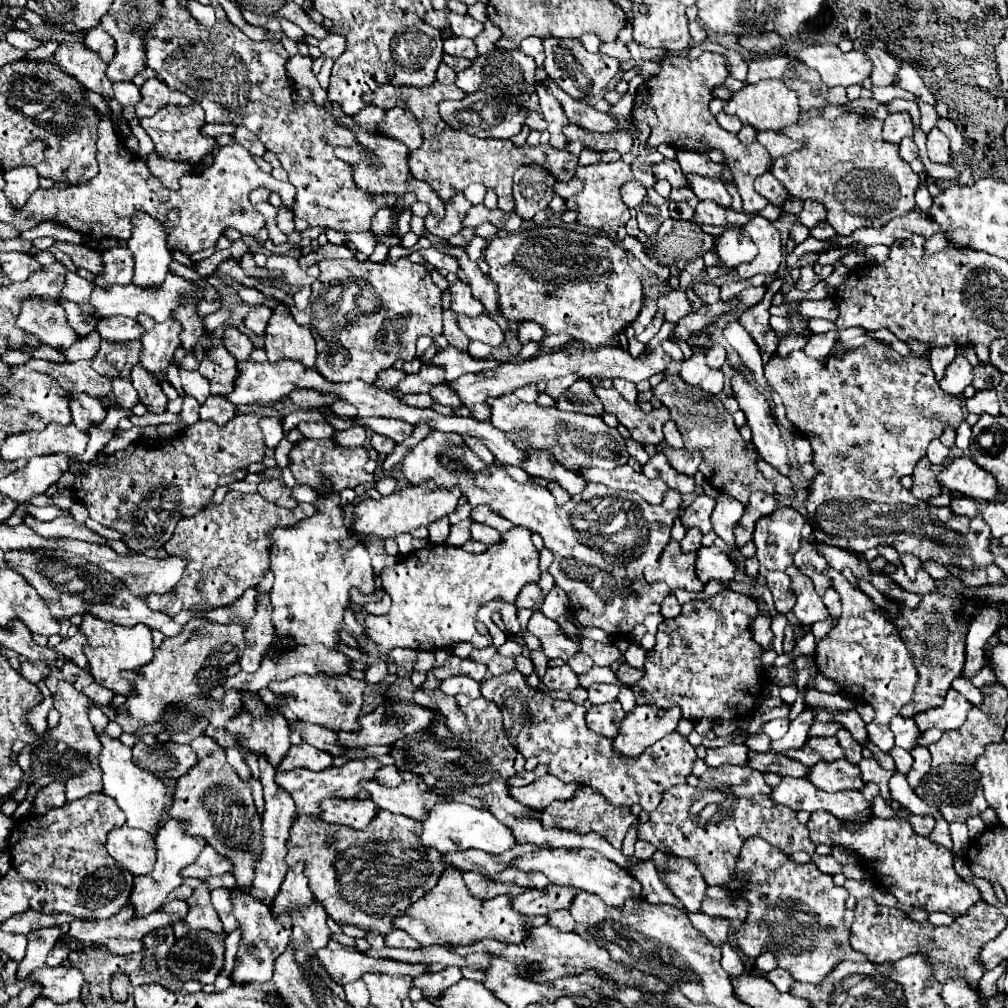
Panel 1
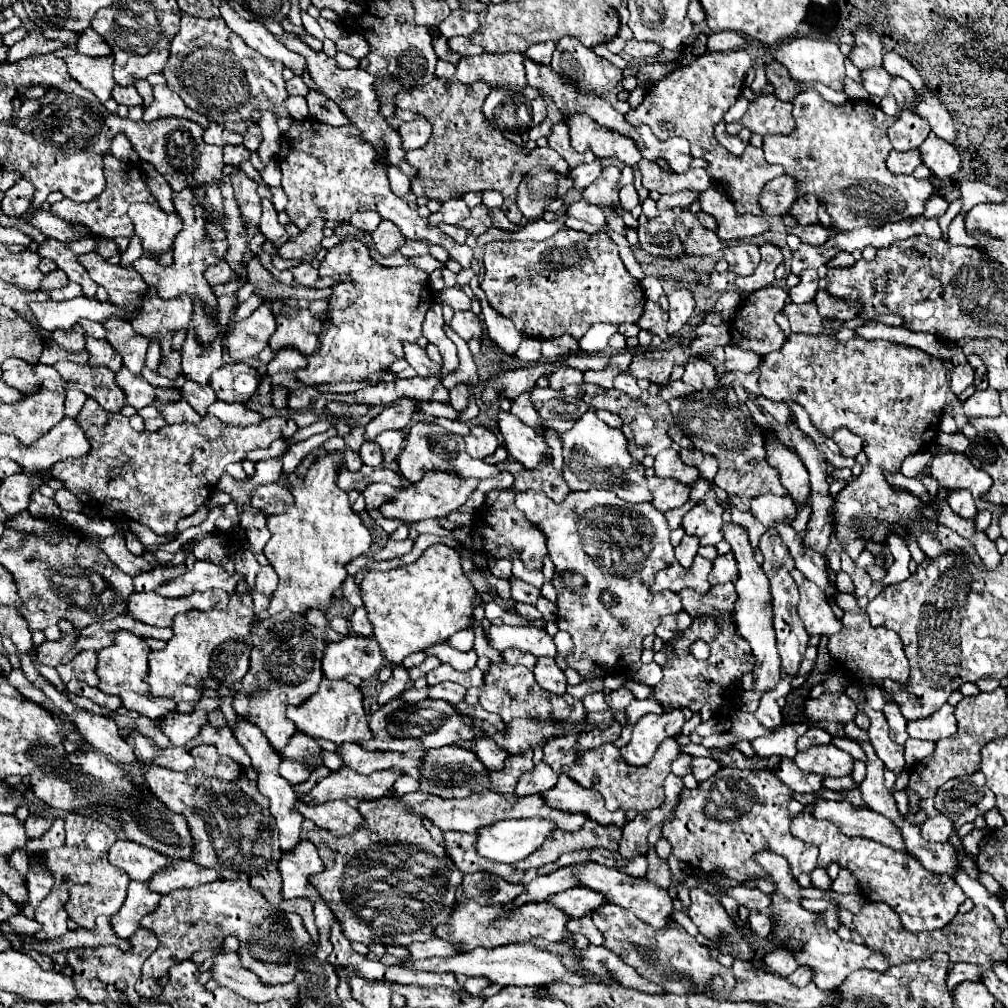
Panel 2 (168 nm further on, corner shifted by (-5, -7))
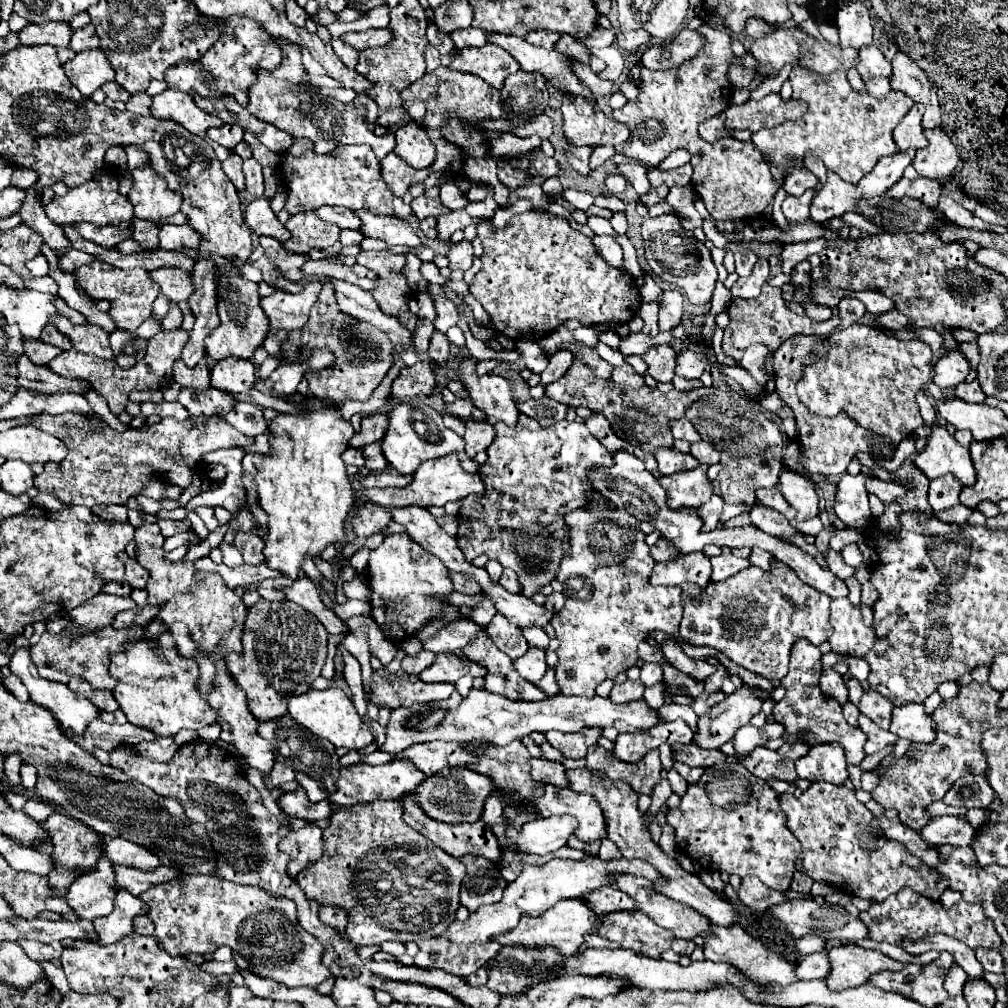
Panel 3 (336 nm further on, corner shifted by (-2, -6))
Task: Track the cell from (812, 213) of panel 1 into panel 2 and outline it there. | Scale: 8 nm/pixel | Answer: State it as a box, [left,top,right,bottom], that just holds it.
[789,195,817,225]

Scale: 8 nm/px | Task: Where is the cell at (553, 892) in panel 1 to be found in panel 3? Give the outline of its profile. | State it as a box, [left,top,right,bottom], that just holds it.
[584,886,634,916]

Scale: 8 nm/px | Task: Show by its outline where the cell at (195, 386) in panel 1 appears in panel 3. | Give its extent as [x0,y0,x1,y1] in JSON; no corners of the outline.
[178,388,234,416]

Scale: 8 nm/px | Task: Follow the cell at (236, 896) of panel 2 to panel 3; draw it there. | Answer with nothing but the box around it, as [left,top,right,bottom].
[134,874,330,988]

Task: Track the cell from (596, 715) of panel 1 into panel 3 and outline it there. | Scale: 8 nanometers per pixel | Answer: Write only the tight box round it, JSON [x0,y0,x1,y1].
[546,732,590,758]

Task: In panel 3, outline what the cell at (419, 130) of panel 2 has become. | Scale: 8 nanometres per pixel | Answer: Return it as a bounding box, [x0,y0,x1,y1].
[394,120,434,168]

